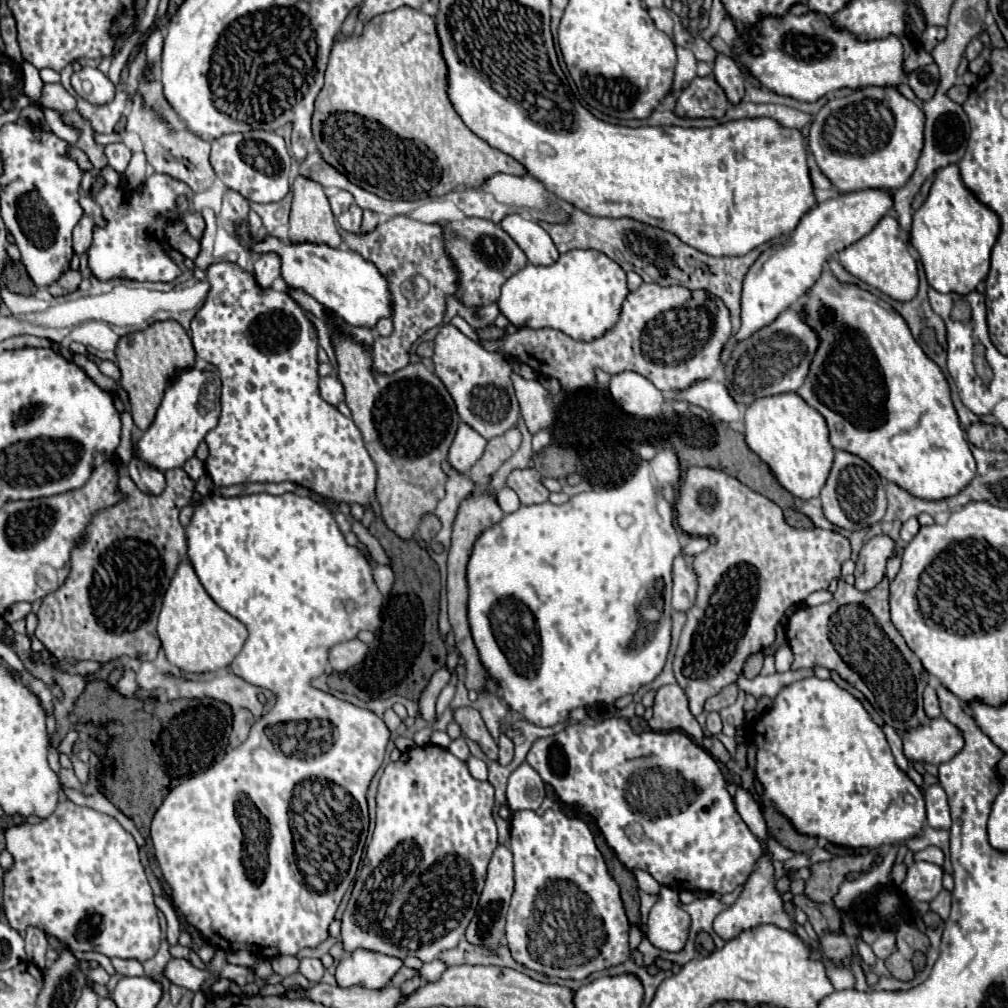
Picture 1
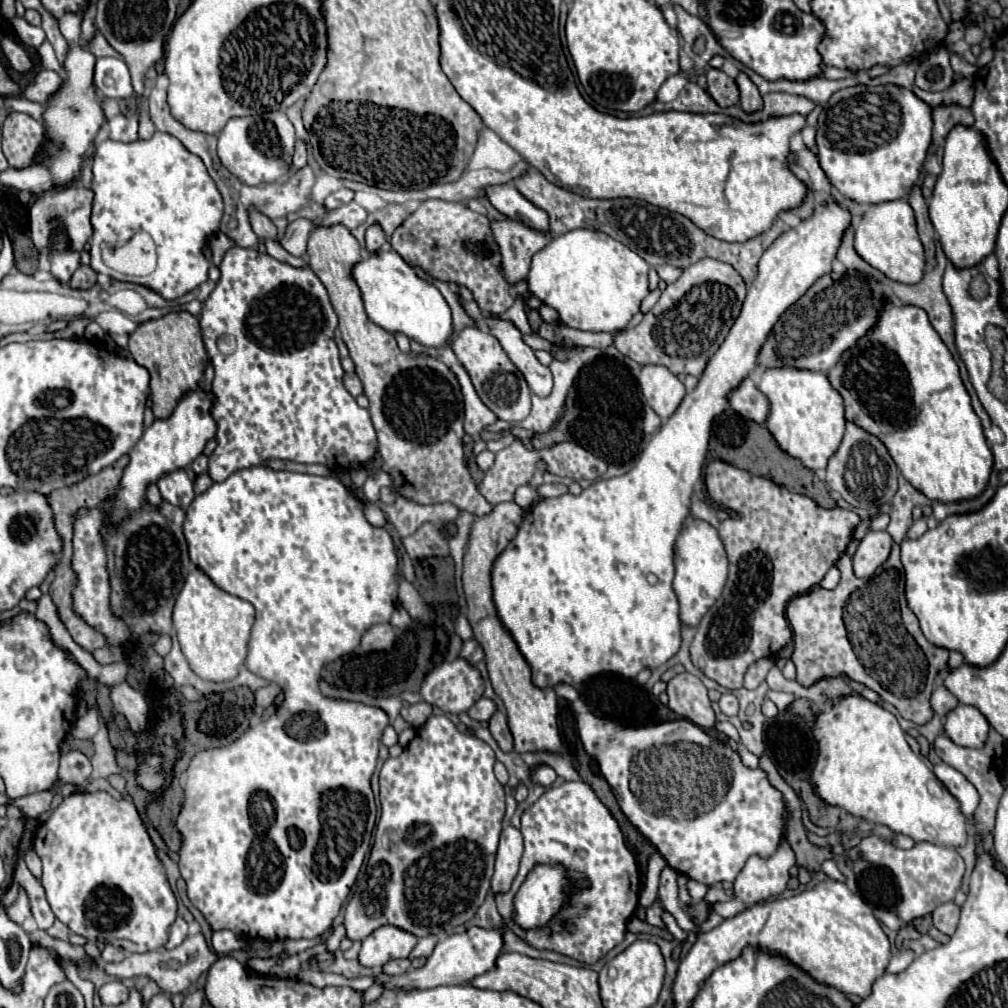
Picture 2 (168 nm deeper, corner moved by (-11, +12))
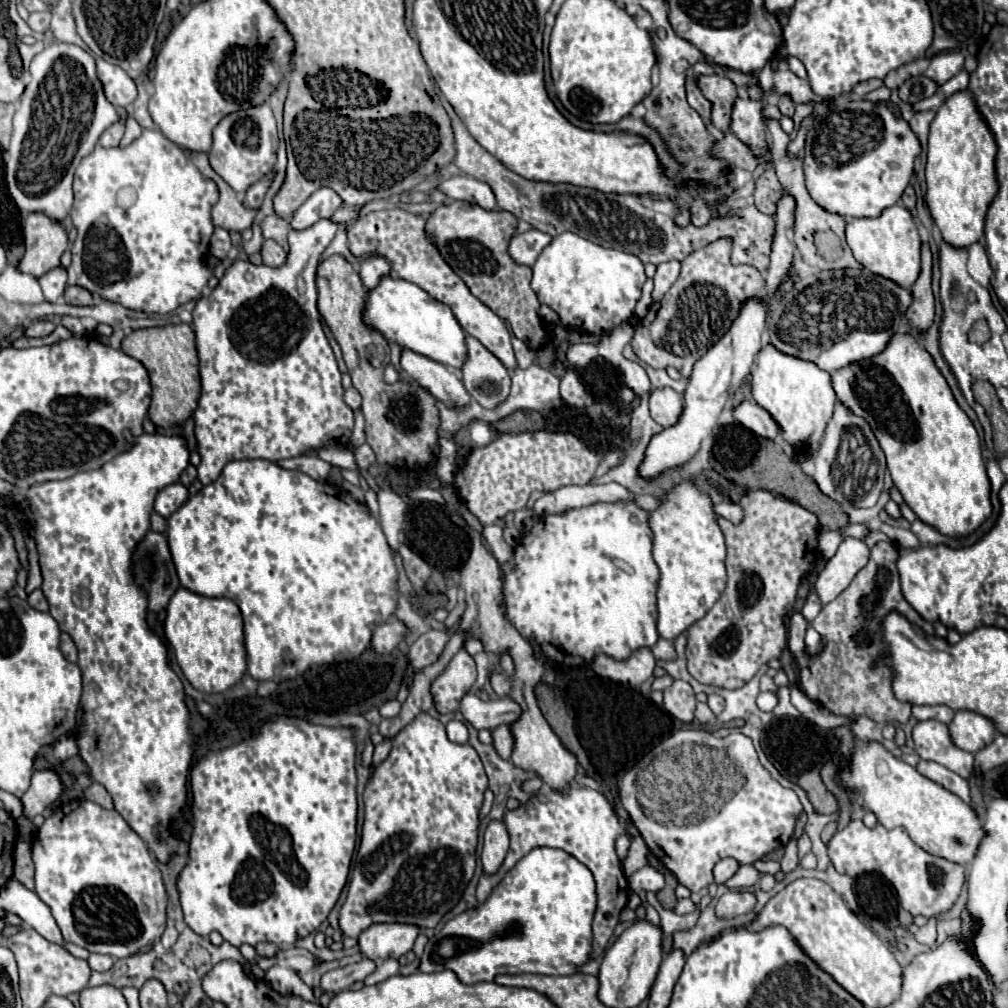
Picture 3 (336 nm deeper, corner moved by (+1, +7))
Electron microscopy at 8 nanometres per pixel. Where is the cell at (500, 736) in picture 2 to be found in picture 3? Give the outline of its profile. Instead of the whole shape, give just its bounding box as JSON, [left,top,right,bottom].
[490,725,514,759]

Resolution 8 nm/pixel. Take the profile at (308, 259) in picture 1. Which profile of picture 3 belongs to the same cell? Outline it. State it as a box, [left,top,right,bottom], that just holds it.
[362,275,466,369]

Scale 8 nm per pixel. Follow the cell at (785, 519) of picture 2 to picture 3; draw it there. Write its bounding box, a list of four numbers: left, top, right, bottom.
[688,489,818,689]

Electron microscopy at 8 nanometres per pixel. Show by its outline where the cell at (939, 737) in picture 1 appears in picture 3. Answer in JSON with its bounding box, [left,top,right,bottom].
[948,711,996,753]

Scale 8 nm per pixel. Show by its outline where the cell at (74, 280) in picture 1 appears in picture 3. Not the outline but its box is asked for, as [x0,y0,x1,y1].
[64,285,94,305]

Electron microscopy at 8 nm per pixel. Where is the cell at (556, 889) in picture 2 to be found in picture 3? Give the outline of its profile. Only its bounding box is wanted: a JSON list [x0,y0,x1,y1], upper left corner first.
[418,847,596,983]

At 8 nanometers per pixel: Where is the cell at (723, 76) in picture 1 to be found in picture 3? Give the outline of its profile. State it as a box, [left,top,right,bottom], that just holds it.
[732,97,768,155]

